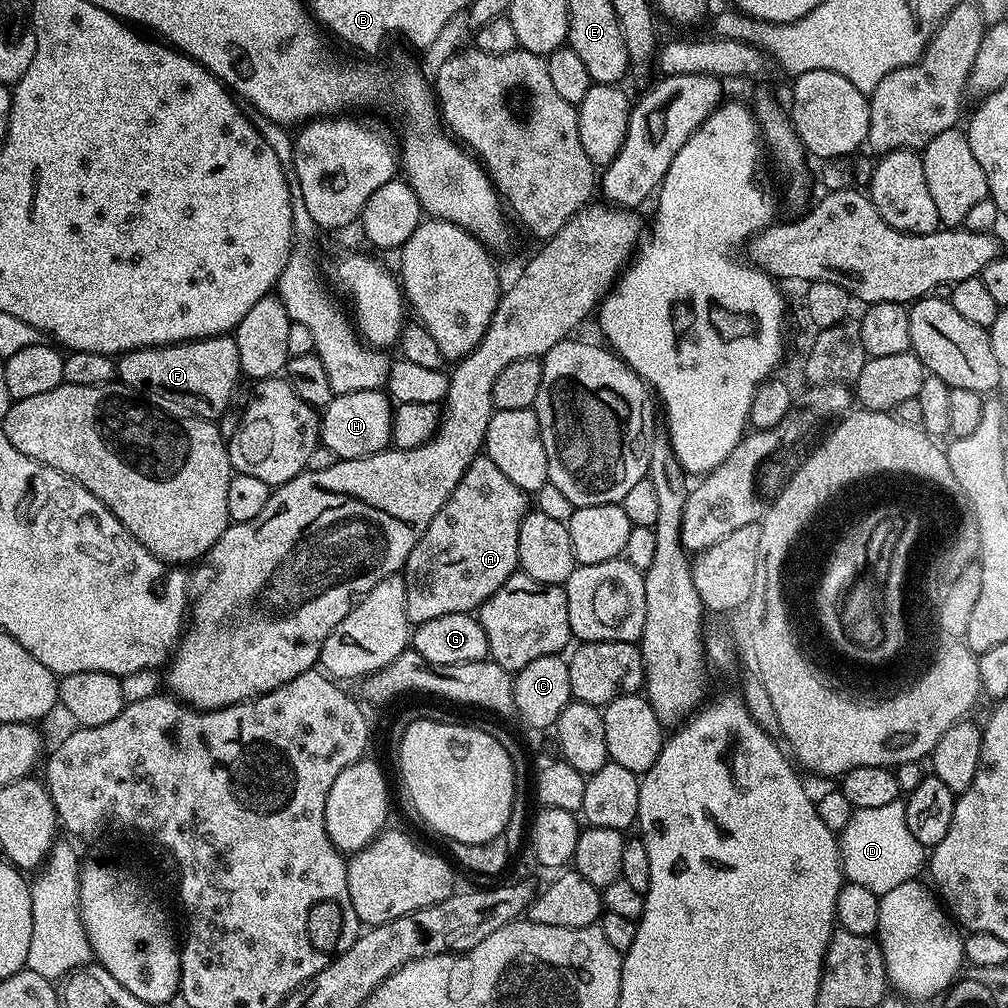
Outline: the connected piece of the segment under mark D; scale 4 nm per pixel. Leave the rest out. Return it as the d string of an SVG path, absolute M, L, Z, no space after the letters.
M895 800L889 805L878 806L877 809L855 809L850 815L843 832L839 833L840 865L845 879L849 883L866 886L876 895L884 895L902 882L915 879L920 873L922 862L926 860L926 850L921 846L906 824L905 806L903 801Z

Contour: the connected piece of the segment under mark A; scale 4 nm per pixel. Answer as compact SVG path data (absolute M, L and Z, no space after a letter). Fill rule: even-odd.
M481 454L472 460L458 486L454 486L454 494L450 494L442 510L434 514L430 526L426 526L422 538L418 538L414 550L410 550L410 558L404 563L402 575L406 582L408 623L415 626L430 622L430 618L442 618L442 614L472 612L485 604L518 570L518 530L529 508L526 493L514 486L487 455Z

